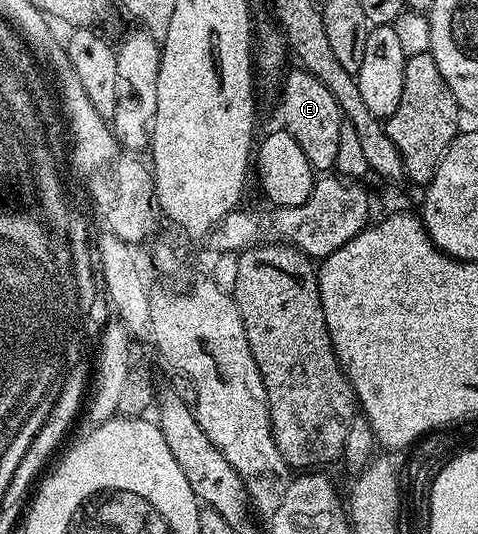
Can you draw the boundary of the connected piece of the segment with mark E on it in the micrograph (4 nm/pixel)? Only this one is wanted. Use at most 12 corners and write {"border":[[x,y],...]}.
{"border":[[295,68],[280,94],[283,129],[313,171],[338,158],[345,117],[310,71]]}

